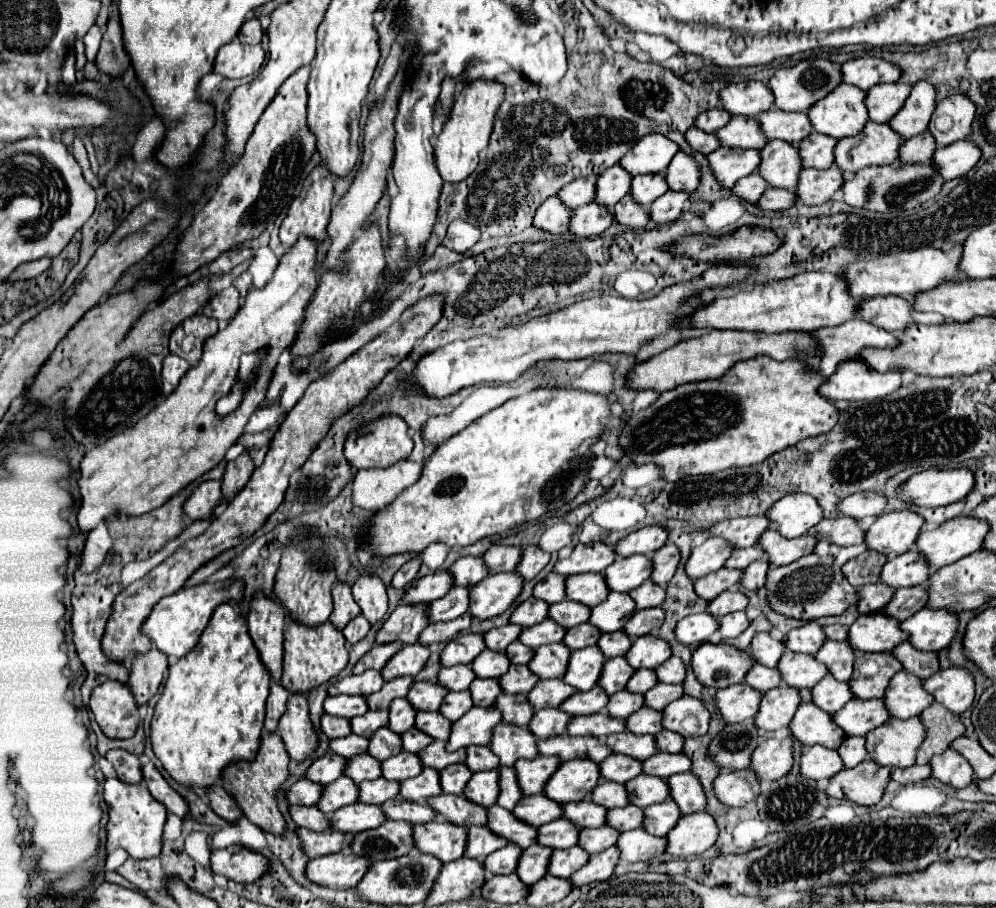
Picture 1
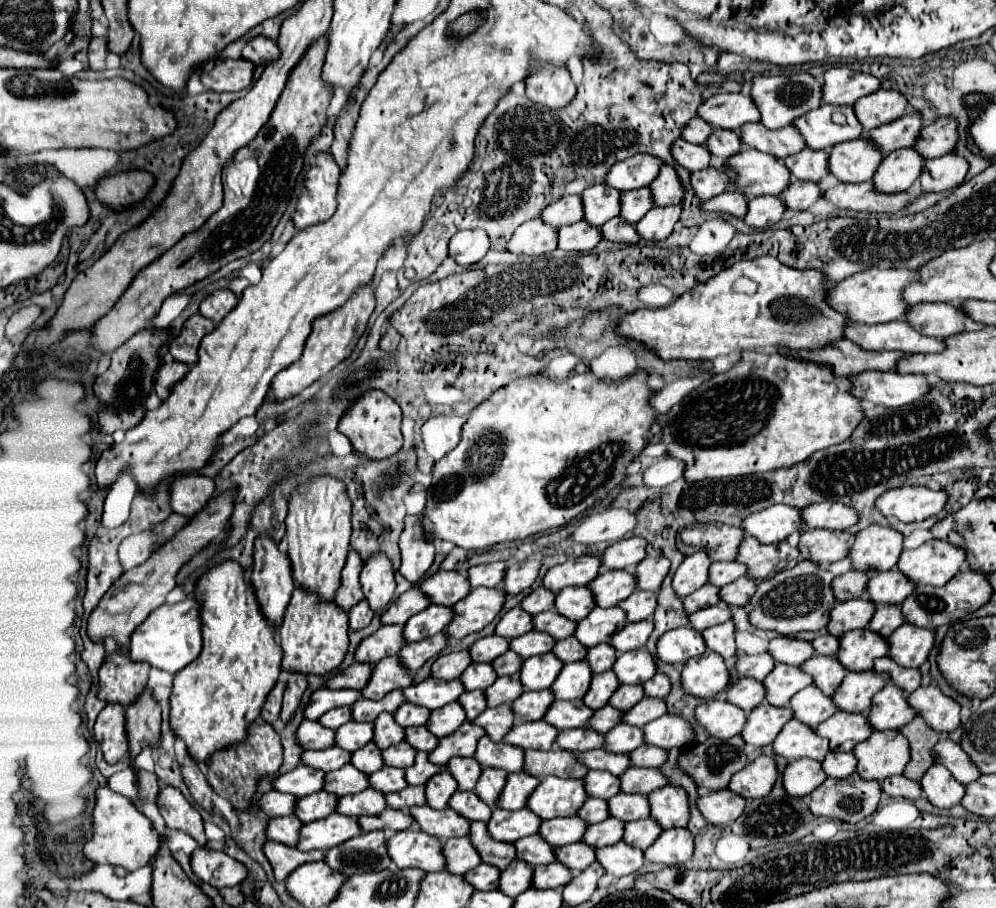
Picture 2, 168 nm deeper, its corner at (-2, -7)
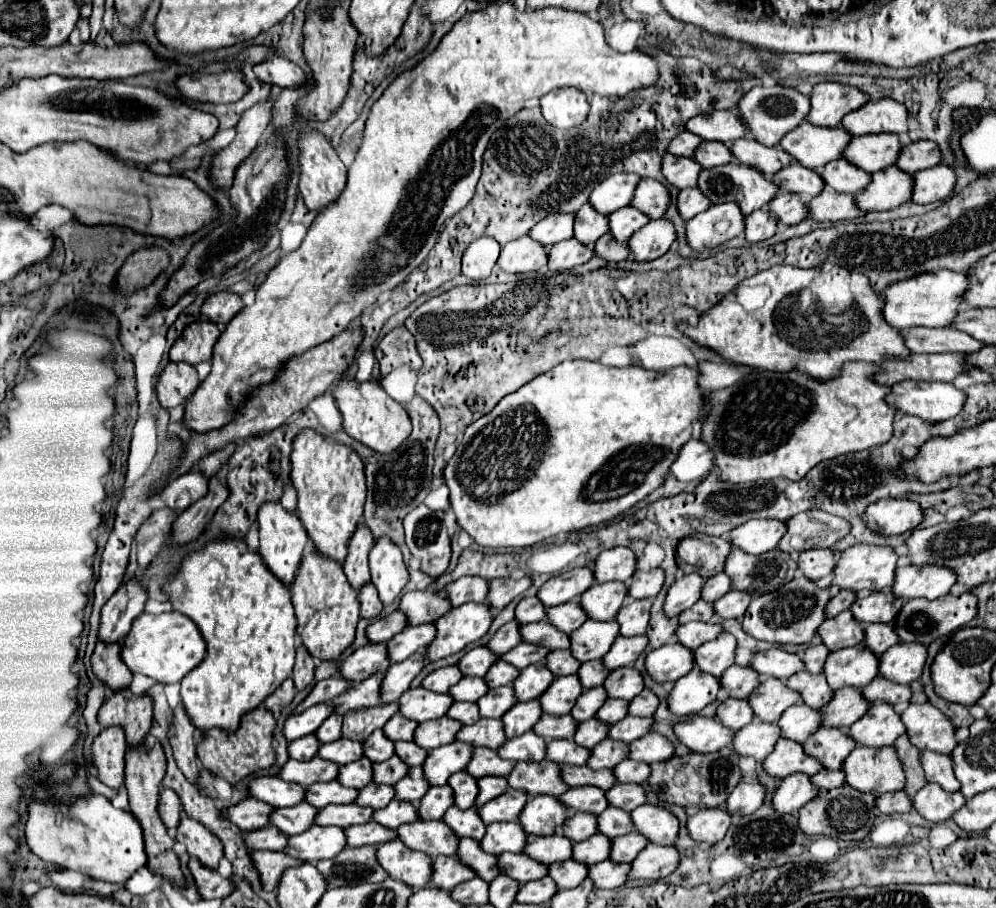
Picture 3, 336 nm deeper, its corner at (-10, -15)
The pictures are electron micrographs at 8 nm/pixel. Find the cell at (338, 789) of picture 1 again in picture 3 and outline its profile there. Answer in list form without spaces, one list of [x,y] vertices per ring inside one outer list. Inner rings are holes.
[[[297,803],[293,807],[275,809],[269,815],[269,825],[277,827],[285,835],[297,835],[311,827],[311,819],[317,815],[317,809],[309,803]]]

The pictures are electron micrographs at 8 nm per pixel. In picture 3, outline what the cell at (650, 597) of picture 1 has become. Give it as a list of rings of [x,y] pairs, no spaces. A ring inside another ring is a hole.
[[[639,599],[639,601],[631,601],[631,603],[623,605],[619,609],[619,613],[615,615],[615,621],[619,623],[619,635],[623,635],[623,637],[645,635],[649,609],[651,609],[649,599]]]

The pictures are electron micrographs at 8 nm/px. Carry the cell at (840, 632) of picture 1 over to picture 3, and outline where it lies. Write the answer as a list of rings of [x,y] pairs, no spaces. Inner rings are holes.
[[[815,645],[815,647],[807,647],[801,655],[801,661],[805,665],[805,671],[809,673],[821,673],[823,669],[823,663],[827,659],[827,649],[823,645]]]

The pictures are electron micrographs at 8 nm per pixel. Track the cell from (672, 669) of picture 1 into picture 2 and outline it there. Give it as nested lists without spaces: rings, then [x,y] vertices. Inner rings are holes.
[[[657,673],[653,679],[643,683],[647,697],[667,697],[671,693],[671,679],[665,673]]]

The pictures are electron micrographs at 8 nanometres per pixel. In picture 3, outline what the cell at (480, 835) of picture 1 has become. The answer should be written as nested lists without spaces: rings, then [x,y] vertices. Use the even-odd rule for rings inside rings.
[[[439,855],[433,859],[433,875],[431,875],[431,885],[437,889],[449,891],[451,887],[475,877],[475,873],[469,867],[463,867],[461,863],[455,863],[455,857],[445,857]]]

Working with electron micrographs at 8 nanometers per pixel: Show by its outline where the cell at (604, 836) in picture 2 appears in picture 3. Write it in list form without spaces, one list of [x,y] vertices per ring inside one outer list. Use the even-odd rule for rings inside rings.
[[[593,835],[585,841],[573,843],[573,859],[583,863],[583,865],[595,865],[599,861],[609,859],[609,847],[611,847],[611,839],[607,839],[605,835]]]

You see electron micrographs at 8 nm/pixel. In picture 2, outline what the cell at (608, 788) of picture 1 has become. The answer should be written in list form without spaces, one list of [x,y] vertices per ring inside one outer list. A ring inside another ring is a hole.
[[[589,797],[585,807],[579,809],[579,817],[587,819],[587,823],[599,823],[605,821],[609,817],[609,805],[605,799],[597,799],[597,797]]]

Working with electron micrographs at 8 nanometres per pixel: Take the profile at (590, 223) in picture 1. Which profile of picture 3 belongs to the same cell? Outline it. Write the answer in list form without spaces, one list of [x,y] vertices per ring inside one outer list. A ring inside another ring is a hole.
[[[567,239],[563,243],[555,243],[549,251],[547,251],[547,269],[553,273],[565,273],[577,265],[587,263],[595,253],[591,251],[591,247],[583,247],[583,243],[579,243],[577,239]]]

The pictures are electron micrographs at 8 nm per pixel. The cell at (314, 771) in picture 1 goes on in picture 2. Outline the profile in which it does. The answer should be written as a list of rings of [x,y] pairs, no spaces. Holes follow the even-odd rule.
[[[299,765],[297,769],[279,775],[273,781],[273,787],[283,793],[291,793],[295,797],[305,797],[323,791],[325,787],[325,773],[307,765]]]

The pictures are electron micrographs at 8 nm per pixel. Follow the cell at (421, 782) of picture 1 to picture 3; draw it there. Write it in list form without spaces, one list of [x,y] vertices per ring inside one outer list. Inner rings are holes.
[[[393,799],[385,809],[373,813],[373,821],[377,821],[379,825],[383,825],[387,829],[393,829],[393,831],[403,823],[411,823],[417,819],[419,817],[415,815],[415,807],[411,803],[399,803],[397,799]]]

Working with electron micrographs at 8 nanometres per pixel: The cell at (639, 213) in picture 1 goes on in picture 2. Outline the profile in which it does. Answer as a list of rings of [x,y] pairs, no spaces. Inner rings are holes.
[[[621,215],[613,217],[611,221],[607,221],[601,227],[601,233],[603,233],[603,239],[617,241],[617,243],[639,243],[639,239],[641,239],[637,235],[637,231],[635,231],[635,225],[631,225],[625,219],[621,219]]]

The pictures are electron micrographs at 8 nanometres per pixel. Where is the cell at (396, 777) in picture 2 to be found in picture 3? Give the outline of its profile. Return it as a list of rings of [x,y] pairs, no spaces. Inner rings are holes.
[[[369,783],[367,787],[359,789],[359,795],[355,799],[355,805],[361,807],[371,807],[371,809],[383,809],[385,805],[389,805],[389,801],[393,799],[393,791],[387,785],[377,785],[377,783]]]

